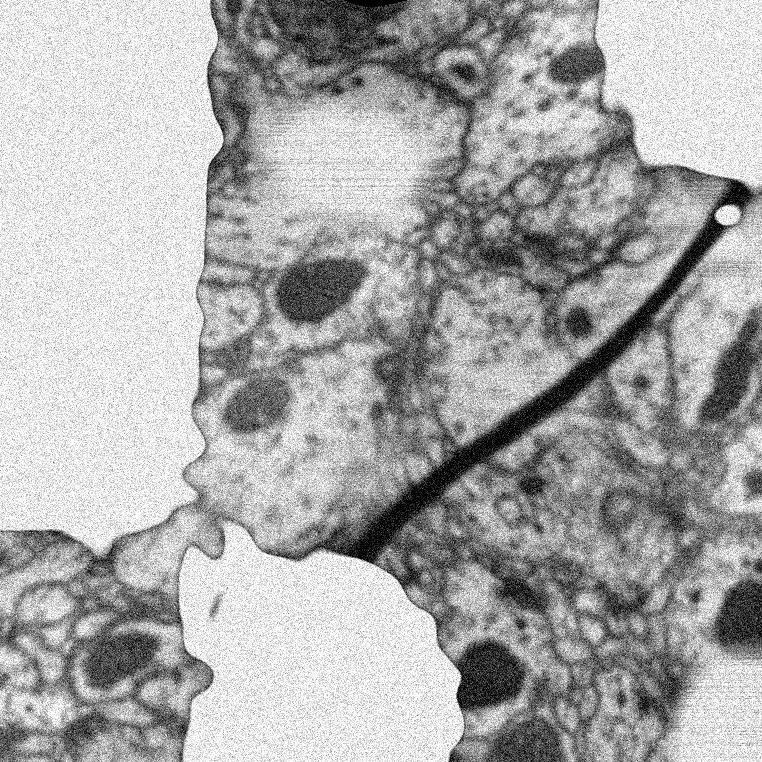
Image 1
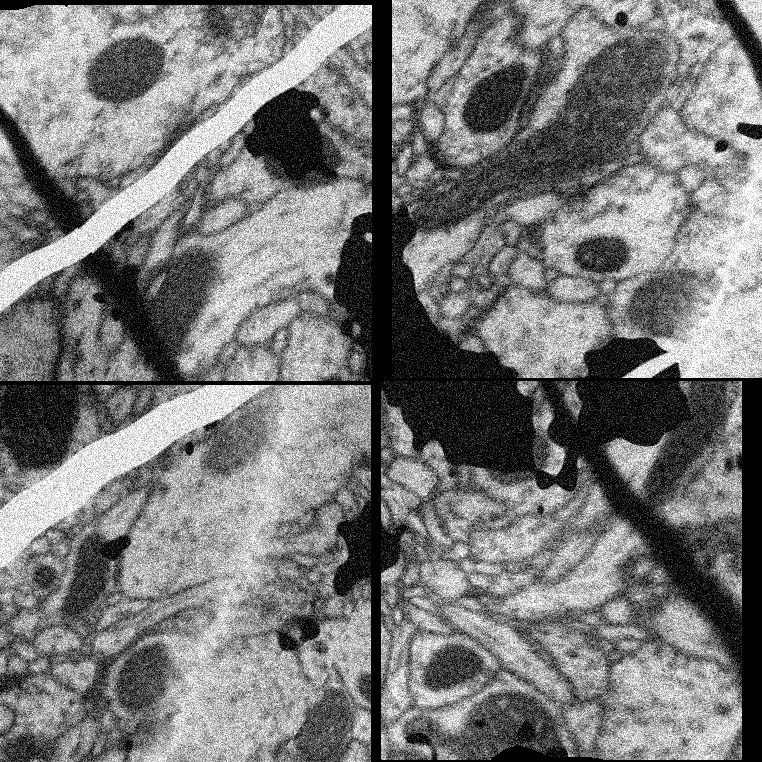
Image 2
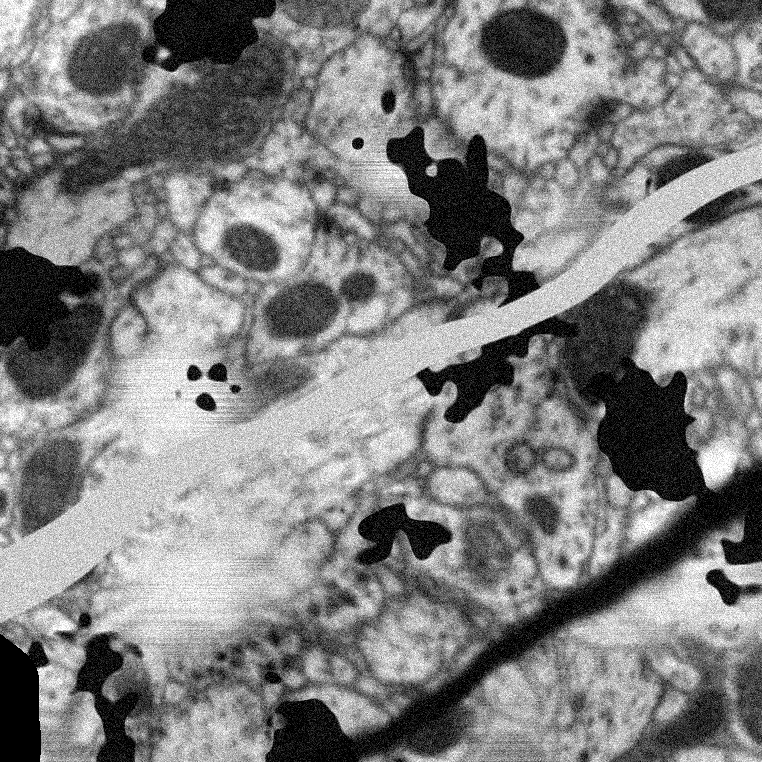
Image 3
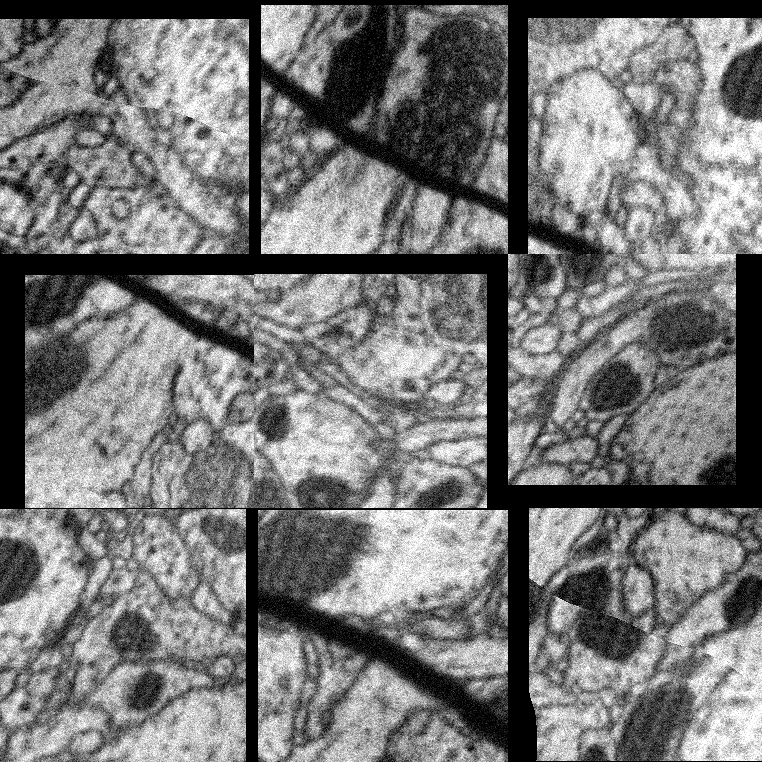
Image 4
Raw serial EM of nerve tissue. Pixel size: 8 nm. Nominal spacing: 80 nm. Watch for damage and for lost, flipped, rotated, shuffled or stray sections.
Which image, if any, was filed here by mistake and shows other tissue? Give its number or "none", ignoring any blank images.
none

